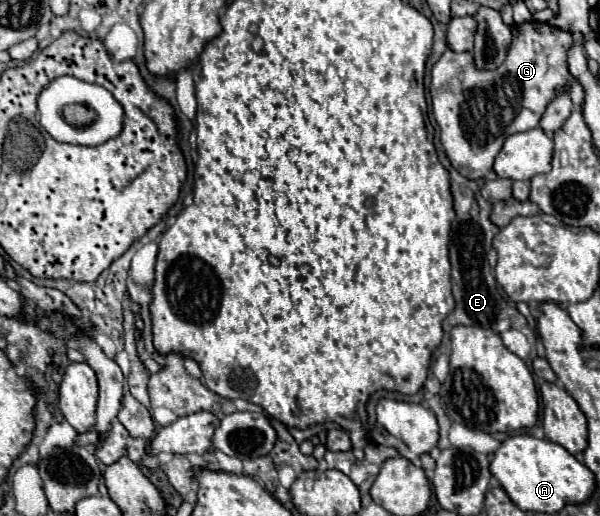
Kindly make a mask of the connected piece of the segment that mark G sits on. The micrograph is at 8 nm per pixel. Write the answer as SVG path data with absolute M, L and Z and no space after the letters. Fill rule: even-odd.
M526 22L526 24L514 24L512 26L512 44L506 60L502 66L496 70L480 70L474 64L472 52L454 52L446 50L442 58L434 64L432 68L432 84L430 84L430 94L432 94L432 110L434 118L440 126L440 140L446 148L446 154L458 172L470 180L484 178L488 170L492 170L492 162L496 154L500 152L504 140L510 134L516 132L526 132L530 128L536 128L546 104L556 96L556 90L560 86L570 86L572 76L566 66L566 48L572 44L572 34L564 32L560 28L554 28L548 23Z

